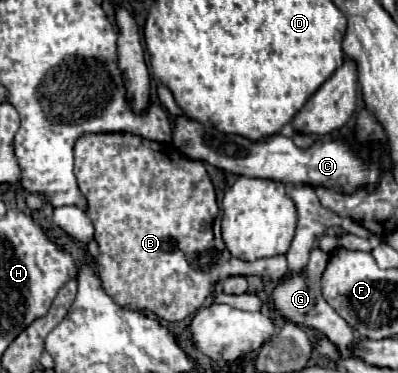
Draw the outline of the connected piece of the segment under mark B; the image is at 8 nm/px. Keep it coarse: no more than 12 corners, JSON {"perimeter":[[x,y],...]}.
{"perimeter":[[83,135],[75,179],[121,307],[177,323],[285,255],[219,253],[201,161]]}

